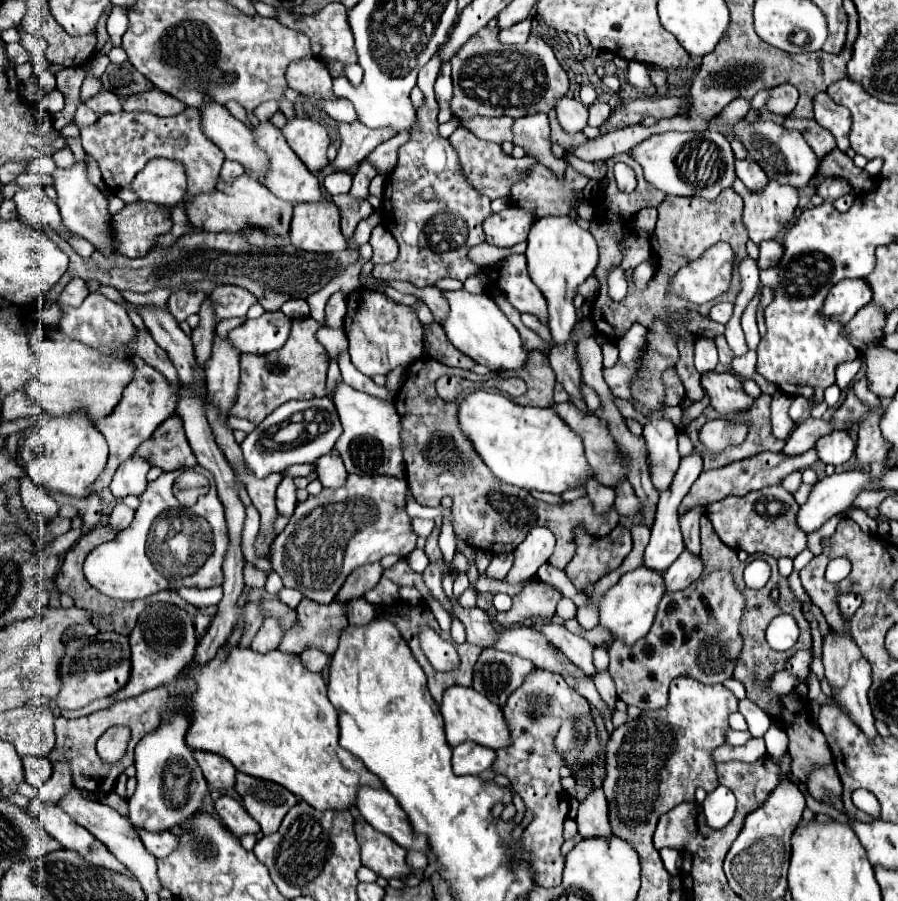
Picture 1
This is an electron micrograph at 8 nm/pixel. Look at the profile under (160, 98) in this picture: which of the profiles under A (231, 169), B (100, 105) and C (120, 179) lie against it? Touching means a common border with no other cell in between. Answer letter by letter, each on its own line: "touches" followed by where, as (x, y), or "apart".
A: apart
B: touches (121, 104)
C: touches (155, 114)

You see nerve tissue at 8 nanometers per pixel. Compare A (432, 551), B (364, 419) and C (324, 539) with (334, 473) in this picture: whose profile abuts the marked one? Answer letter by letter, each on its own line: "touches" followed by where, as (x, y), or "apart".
A: apart
B: touches (342, 460)
C: touches (338, 486)

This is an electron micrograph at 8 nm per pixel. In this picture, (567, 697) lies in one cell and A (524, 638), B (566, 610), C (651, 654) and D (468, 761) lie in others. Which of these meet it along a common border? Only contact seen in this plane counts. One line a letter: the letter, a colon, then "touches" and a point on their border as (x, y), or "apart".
A: touches (550, 669)
B: apart
C: apart
D: touches (495, 759)

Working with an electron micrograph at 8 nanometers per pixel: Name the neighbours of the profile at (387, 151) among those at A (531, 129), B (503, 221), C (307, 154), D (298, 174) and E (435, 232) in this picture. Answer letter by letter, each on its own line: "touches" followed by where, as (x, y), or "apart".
A: apart
B: apart
C: apart
D: apart
E: touches (397, 154)

